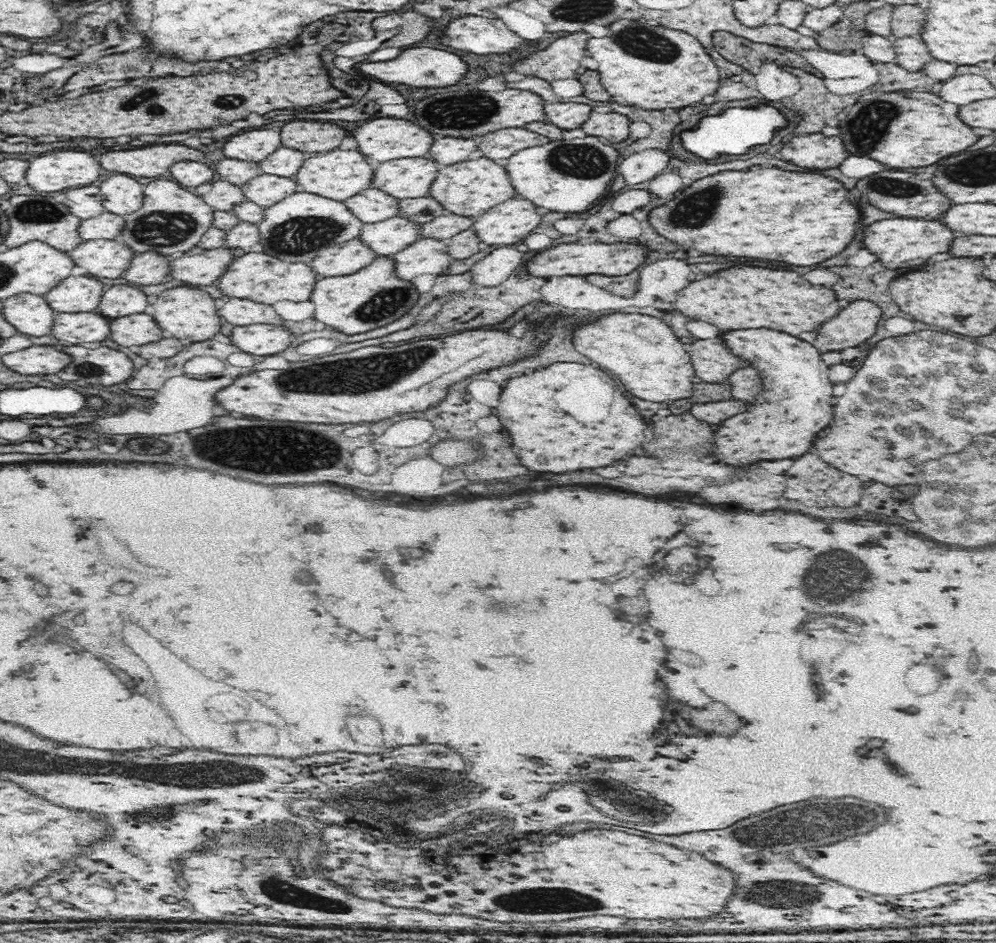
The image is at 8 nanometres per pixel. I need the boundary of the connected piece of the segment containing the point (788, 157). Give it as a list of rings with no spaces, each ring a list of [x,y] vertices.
[[[822,134],[796,136],[780,152],[782,152],[782,160],[812,170],[836,168],[844,158],[850,156],[838,136],[826,138]]]

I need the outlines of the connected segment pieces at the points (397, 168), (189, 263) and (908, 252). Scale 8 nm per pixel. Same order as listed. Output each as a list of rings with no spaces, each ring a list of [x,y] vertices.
[[[431,155],[406,156],[375,164],[373,186],[398,198],[430,195],[430,189],[442,170]]]
[[[196,245],[185,253],[174,256],[173,278],[192,286],[217,284],[242,252],[233,246],[200,248]]]
[[[888,218],[876,220],[862,232],[862,246],[876,254],[880,264],[886,268],[910,268],[924,263],[936,252],[946,252],[952,240],[952,232],[938,222],[924,222],[924,220],[902,220],[902,218]]]

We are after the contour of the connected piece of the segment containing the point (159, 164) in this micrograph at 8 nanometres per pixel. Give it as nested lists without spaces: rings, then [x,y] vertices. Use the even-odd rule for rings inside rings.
[[[183,144],[147,145],[146,148],[118,150],[99,156],[103,168],[132,176],[159,177],[176,162],[198,160],[208,162],[206,154]]]

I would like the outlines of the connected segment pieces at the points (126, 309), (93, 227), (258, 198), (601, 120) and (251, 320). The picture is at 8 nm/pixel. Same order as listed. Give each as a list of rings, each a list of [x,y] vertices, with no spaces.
[[[116,284],[110,286],[110,290],[104,293],[102,302],[97,310],[110,319],[138,314],[146,310],[148,306],[148,295],[139,286],[126,286]]]
[[[104,211],[94,218],[82,219],[79,233],[84,240],[120,239],[126,228],[125,217]]]
[[[262,173],[243,185],[247,200],[269,207],[299,190],[296,178]]]
[[[592,111],[588,122],[582,125],[584,134],[606,138],[608,142],[624,142],[630,136],[630,116],[618,112]]]
[[[228,297],[224,300],[224,304],[222,308],[218,309],[218,312],[220,317],[226,319],[234,327],[262,322],[280,325],[280,322],[283,321],[274,305],[246,298]]]

